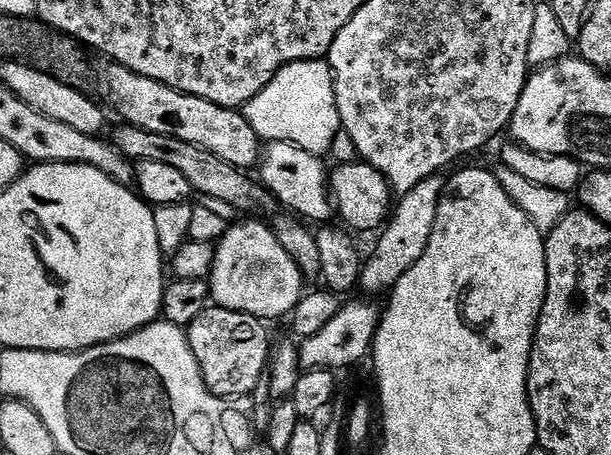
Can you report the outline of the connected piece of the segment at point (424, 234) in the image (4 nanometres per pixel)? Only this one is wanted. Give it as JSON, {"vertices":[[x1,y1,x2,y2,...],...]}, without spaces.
{"vertices":[[435,175,416,183,412,191,401,194,393,206,393,216,377,234,378,246,371,251,362,263,361,292,389,294,402,276,418,262,428,247,428,239,436,223,436,211,442,198,444,181]]}

